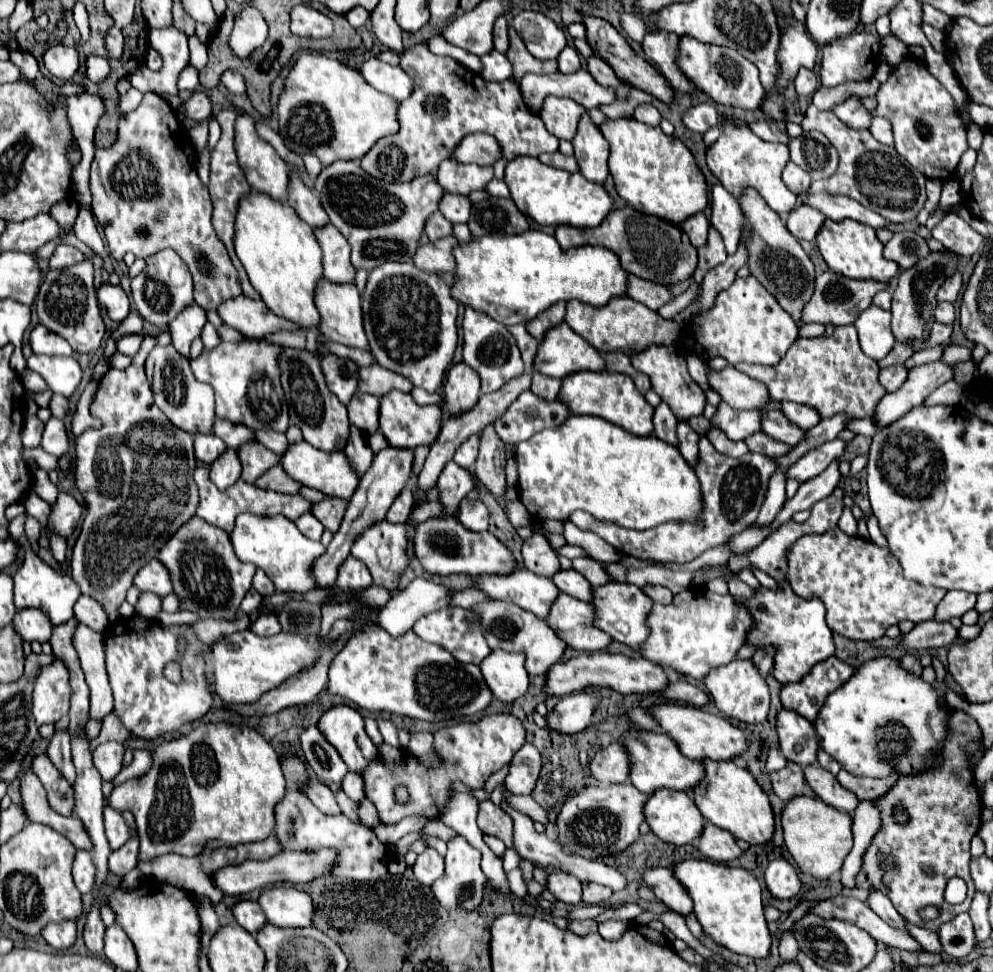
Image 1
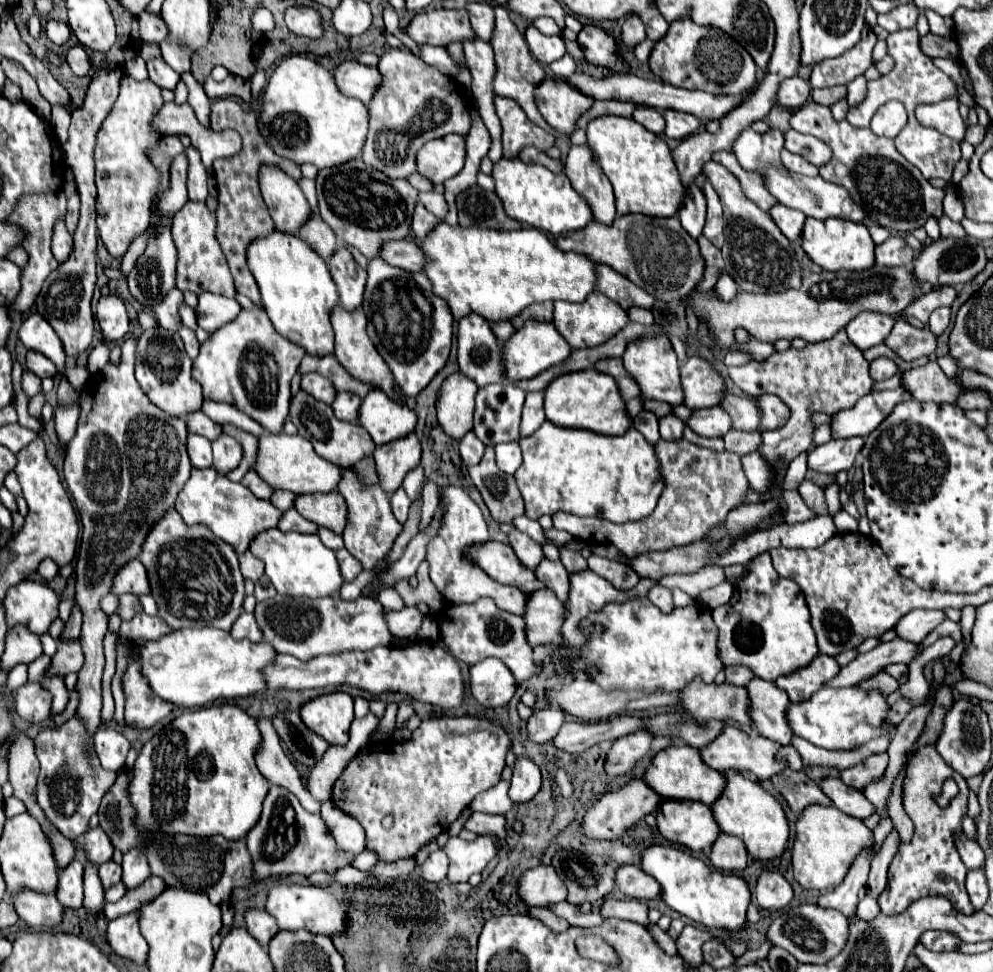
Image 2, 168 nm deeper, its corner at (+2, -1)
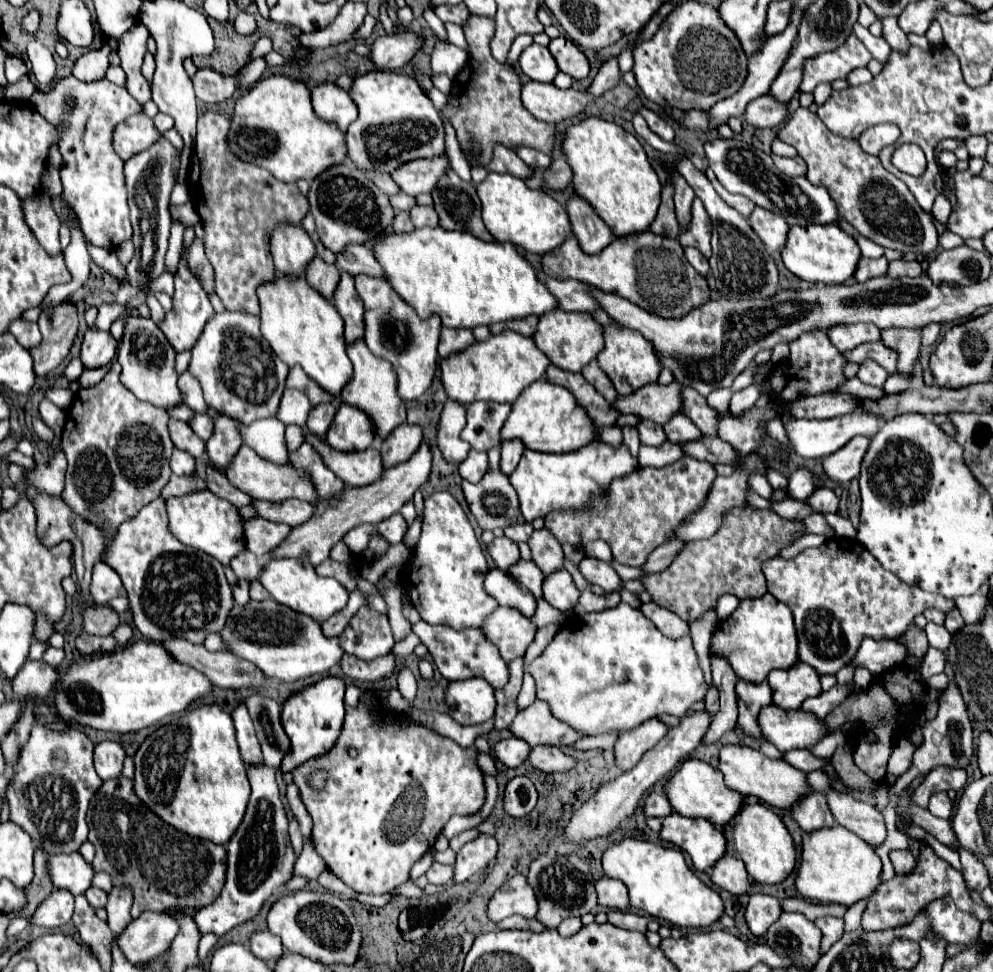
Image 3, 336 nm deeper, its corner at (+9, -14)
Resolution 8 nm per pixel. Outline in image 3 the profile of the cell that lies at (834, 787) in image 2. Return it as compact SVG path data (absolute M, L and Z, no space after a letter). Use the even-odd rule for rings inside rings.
M828 792L828 806L840 826L860 836L870 846L880 846L886 840L886 824L882 814L866 802L856 800L850 794Z

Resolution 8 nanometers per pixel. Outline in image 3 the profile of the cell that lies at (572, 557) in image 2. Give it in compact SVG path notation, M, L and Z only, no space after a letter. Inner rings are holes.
M546 528L536 530L532 534L528 546L532 552L532 562L544 574L552 574L564 566L564 554L562 554L560 542L556 538L552 538L552 534Z

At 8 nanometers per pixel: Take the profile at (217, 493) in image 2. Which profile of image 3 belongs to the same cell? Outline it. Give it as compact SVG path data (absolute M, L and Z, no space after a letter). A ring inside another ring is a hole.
M198 490L180 498L168 498L166 512L168 512L168 530L172 530L172 536L176 536L182 544L190 548L208 552L222 564L230 564L230 560L244 550L244 530L242 530L244 520L240 518L238 510L232 504L214 496L210 490Z

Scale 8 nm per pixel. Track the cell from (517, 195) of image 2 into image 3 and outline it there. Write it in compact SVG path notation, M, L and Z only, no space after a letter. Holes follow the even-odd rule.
M494 174L476 186L482 202L482 220L496 242L510 242L524 252L546 254L558 248L568 236L572 236L566 210L548 194L530 190L520 178L510 174Z

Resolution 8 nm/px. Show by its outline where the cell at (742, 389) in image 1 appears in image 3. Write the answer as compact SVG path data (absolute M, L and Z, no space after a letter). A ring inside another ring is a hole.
M676 382L668 386L648 384L632 392L632 396L618 396L618 400L612 402L612 408L618 414L634 414L638 418L664 424L672 414L682 410L680 386Z

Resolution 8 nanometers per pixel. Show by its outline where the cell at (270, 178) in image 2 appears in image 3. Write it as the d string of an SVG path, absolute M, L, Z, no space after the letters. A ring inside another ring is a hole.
M280 224L270 240L274 264L280 276L300 278L304 276L306 266L316 256L314 242L302 226Z

